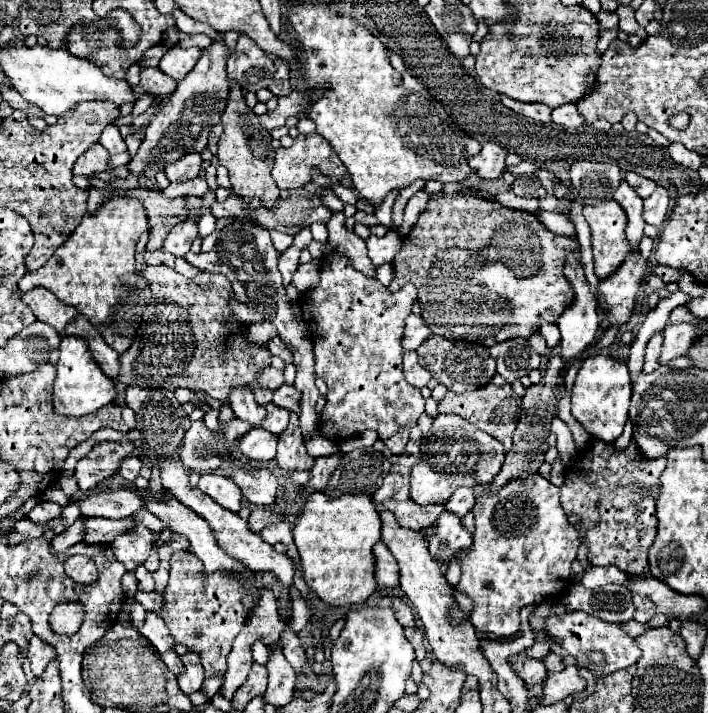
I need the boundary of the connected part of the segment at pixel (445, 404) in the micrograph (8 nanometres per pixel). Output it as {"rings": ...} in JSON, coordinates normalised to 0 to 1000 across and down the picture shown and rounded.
{"rings":[[[698,527],[698,533],[692,533],[692,539],[686,539],[686,544],[672,544],[669,550],[655,550],[655,553],[641,553],[633,550],[627,555],[627,561],[619,564],[619,578],[621,581],[647,581],[655,589],[661,589],[664,595],[669,595],[672,600],[701,612],[709,617],[712,628],[720,631],[723,626],[723,603],[729,600],[734,581],[737,581],[737,558],[726,553],[723,541],[709,533],[709,527]]]}

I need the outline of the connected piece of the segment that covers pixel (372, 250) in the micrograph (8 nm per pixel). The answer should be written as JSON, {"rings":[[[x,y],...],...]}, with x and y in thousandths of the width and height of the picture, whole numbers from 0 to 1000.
{"rings":[[[548,323],[548,328],[540,331],[540,334],[534,334],[534,331],[525,328],[517,342],[520,342],[520,359],[523,359],[523,365],[534,373],[534,370],[556,365],[556,359],[562,356],[562,351],[568,345],[568,331],[559,323]]]}

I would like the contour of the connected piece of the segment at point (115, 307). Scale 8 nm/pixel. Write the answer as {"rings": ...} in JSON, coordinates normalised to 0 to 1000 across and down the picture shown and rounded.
{"rings":[[[158,278],[136,300],[119,303],[93,342],[51,381],[37,381],[28,401],[59,401],[90,426],[105,429],[164,494],[178,494],[189,480],[201,438],[215,407],[189,376],[189,348],[209,323],[206,292],[192,278]]]}

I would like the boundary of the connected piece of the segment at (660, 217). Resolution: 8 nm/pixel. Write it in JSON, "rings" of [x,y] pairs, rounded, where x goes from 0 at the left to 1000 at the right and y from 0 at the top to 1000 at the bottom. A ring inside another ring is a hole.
{"rings":[[[927,264],[921,275],[910,281],[910,309],[927,320],[935,320],[946,300],[946,275],[941,264]]]}

